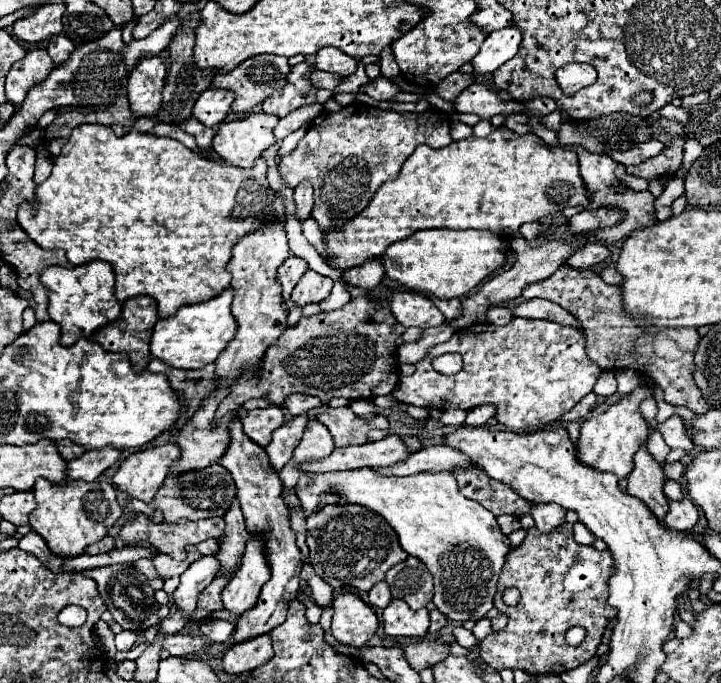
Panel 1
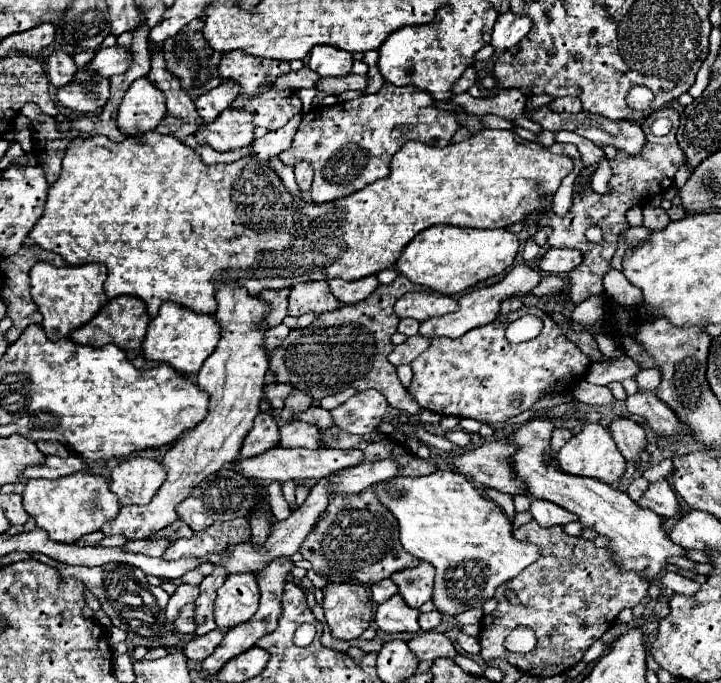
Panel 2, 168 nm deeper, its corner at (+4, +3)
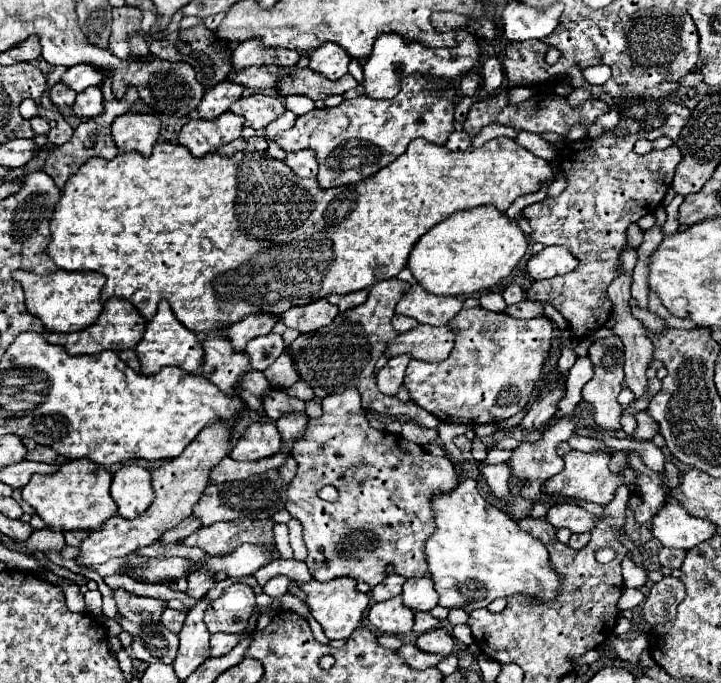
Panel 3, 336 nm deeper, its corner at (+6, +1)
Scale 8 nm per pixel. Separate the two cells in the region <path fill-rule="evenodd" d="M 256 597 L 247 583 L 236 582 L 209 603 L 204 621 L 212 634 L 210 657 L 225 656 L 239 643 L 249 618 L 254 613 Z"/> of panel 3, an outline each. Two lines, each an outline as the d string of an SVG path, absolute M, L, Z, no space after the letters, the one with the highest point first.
M236 582L209 603L204 621L210 634L237 633L246 630L254 613L256 597L247 583Z
M218 633L210 637L210 657L225 656L239 643L240 634Z

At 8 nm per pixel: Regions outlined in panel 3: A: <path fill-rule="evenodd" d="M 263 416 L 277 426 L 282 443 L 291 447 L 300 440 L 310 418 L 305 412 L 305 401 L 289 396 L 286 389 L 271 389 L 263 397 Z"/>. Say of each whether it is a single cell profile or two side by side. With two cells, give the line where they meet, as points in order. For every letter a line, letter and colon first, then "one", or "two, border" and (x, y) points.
A: two, border (303, 413), (290, 411), (273, 421)

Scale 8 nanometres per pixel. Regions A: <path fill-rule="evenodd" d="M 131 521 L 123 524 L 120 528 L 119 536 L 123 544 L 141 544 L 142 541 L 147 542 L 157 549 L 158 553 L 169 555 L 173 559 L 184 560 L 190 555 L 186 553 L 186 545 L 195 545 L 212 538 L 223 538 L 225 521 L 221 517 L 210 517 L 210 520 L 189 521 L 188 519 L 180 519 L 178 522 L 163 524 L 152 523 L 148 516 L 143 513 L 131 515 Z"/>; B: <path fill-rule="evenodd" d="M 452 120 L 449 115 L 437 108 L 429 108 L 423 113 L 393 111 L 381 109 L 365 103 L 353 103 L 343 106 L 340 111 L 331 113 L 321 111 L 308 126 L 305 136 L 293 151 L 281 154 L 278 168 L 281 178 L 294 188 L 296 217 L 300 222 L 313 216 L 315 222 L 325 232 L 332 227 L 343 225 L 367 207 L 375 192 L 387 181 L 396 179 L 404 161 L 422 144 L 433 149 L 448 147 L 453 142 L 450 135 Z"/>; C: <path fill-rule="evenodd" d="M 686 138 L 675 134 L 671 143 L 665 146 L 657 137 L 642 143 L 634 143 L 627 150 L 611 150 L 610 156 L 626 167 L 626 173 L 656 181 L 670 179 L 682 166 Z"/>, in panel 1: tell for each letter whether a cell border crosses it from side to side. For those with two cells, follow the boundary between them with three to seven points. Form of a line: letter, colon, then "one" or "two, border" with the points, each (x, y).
A: one
B: two, border (294, 188), (303, 179), (310, 183), (313, 189), (311, 215)
C: two, border (665, 146), (655, 156), (626, 167)

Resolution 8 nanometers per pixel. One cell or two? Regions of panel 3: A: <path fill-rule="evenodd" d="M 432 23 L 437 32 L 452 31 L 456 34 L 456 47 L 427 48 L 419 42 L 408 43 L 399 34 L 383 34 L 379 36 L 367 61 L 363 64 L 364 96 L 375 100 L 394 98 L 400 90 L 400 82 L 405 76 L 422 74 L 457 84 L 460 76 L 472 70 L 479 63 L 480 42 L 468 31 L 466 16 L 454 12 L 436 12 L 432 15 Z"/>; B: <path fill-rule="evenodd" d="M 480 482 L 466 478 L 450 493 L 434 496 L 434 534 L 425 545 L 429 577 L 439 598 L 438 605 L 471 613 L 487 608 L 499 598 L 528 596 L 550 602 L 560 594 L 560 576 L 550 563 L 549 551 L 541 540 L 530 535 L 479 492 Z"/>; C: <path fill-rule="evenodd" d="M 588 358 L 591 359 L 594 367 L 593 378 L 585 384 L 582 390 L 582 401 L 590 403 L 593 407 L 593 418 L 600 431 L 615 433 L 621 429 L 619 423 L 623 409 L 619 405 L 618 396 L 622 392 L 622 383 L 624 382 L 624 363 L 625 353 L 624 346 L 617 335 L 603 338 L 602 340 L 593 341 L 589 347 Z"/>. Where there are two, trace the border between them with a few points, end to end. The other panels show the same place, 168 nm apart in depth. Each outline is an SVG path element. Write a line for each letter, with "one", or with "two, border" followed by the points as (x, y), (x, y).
A: one
B: one
C: one

